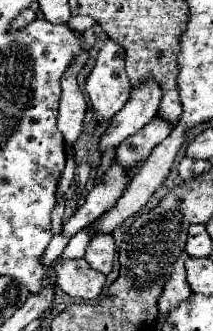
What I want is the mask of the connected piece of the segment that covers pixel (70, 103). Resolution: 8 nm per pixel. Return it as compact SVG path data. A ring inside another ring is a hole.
M82 49L82 55L78 57L78 61L62 77L62 99L60 99L58 129L70 147L74 147L78 137L84 133L86 99L84 99L84 93L80 91L80 87L76 83L76 75L82 69L86 59L88 59L86 49Z

